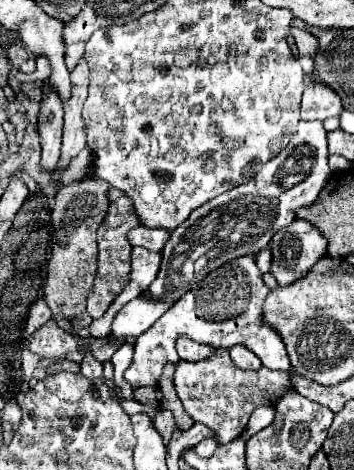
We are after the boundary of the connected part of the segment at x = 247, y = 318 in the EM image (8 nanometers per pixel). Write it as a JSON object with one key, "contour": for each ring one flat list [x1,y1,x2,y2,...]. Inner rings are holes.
{"contour":[[255,255,237,257,217,267,215,273,209,273,189,293,185,293,149,331,137,337,133,361,125,371,125,381,131,387,159,385,163,367,177,361,175,341,181,335,187,335,189,339,213,349,231,349,235,345,243,345,263,361,263,367,289,371,291,365,281,337,271,327,263,327,261,305,269,293,269,287,265,287,261,277,263,273,255,265]]}

